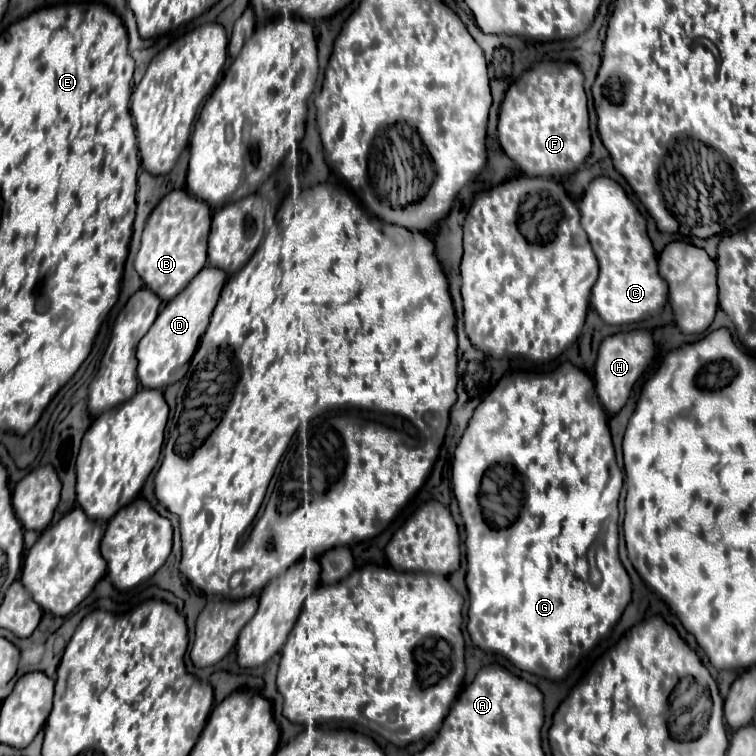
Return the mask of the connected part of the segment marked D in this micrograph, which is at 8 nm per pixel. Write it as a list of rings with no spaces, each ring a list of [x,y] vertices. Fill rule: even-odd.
[[[204,267],[192,283],[170,303],[166,303],[150,327],[150,331],[142,337],[138,345],[138,379],[144,389],[160,389],[164,391],[168,385],[184,379],[188,371],[188,363],[204,335],[212,309],[220,297],[220,291],[226,283],[226,273],[214,267]]]

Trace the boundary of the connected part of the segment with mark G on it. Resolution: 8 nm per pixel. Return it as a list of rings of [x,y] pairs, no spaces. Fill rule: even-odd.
[[[572,363],[560,365],[552,373],[542,375],[506,375],[498,381],[496,389],[478,405],[474,411],[474,417],[470,419],[462,439],[458,441],[454,463],[452,463],[452,485],[454,485],[454,497],[458,501],[464,525],[466,525],[466,559],[468,559],[468,575],[466,585],[470,593],[470,611],[468,611],[468,633],[476,647],[480,647],[486,653],[502,655],[506,657],[514,667],[524,669],[532,675],[560,681],[568,677],[568,671],[572,669],[572,653],[582,651],[582,647],[594,647],[604,637],[612,633],[616,623],[622,617],[622,611],[630,603],[630,577],[626,569],[620,563],[618,557],[618,501],[622,493],[624,473],[616,463],[612,437],[608,429],[608,415],[604,407],[600,405],[594,381],[574,367]],[[596,569],[598,581],[592,581],[590,571]]]

